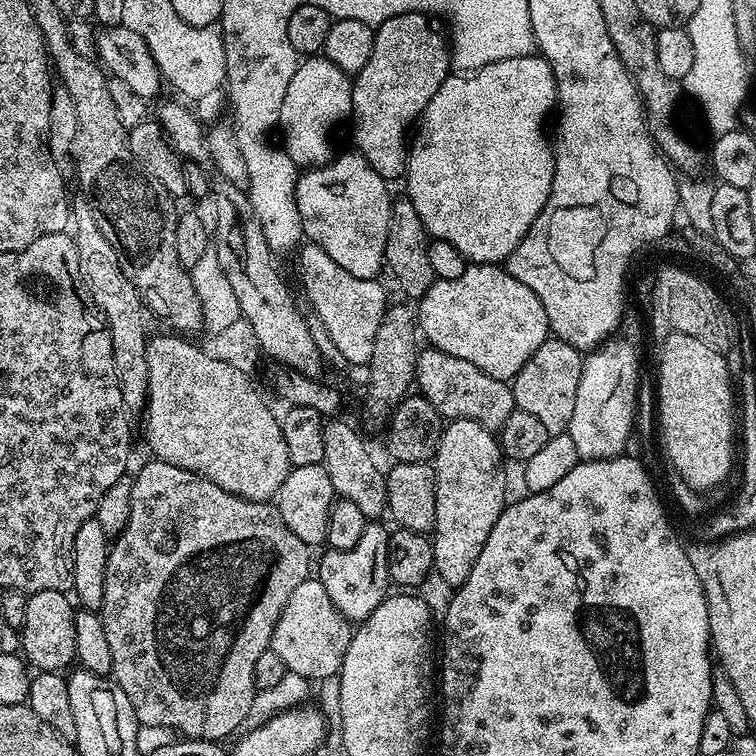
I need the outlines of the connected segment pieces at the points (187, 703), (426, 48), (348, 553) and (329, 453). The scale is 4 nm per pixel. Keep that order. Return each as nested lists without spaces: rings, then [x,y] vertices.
[[[149,459],[149,464],[140,468],[140,473],[135,473],[130,494],[130,522],[122,530],[122,534],[111,541],[106,562],[106,582],[102,594],[102,606],[99,614],[102,626],[106,629],[106,642],[110,645],[110,658],[112,659],[111,679],[130,698],[130,706],[134,706],[134,714],[141,724],[146,726],[162,726],[171,728],[173,733],[190,740],[211,740],[224,742],[224,739],[239,726],[248,720],[252,703],[257,694],[254,666],[262,653],[269,651],[274,626],[282,614],[282,610],[290,602],[294,579],[292,568],[288,563],[292,556],[288,552],[296,552],[296,577],[297,581],[309,579],[308,552],[309,545],[302,542],[290,531],[290,526],[282,522],[282,514],[278,514],[275,503],[263,500],[247,500],[241,496],[230,494],[222,490],[213,480],[205,476],[167,464],[161,460]]]
[[[411,12],[390,18],[382,22],[376,29],[374,50],[370,50],[370,62],[362,66],[362,70],[355,73],[352,80],[352,136],[356,139],[355,151],[378,170],[384,180],[395,182],[405,175],[408,167],[408,149],[410,147],[410,129],[419,121],[425,106],[434,98],[438,86],[450,75],[450,44],[445,33],[431,24],[425,13]]]
[[[370,522],[362,534],[362,539],[350,550],[328,548],[320,560],[318,579],[326,586],[326,594],[334,602],[337,610],[349,622],[363,622],[378,610],[378,606],[390,592],[388,579],[388,537],[389,529],[384,529],[380,522]]]
[[[332,418],[325,423],[322,434],[322,446],[324,447],[324,469],[330,474],[330,486],[334,486],[337,497],[346,502],[354,502],[362,514],[369,518],[380,518],[385,515],[388,507],[386,498],[385,473],[380,472],[368,444],[341,418]]]

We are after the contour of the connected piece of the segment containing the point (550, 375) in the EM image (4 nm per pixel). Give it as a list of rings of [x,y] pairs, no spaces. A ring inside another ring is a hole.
[[[549,338],[542,342],[542,346],[538,346],[538,350],[534,350],[534,354],[530,354],[522,370],[518,370],[518,374],[510,382],[517,408],[539,418],[542,426],[546,426],[549,437],[567,433],[570,417],[574,414],[574,398],[578,394],[578,378],[582,376],[583,365],[581,349]]]

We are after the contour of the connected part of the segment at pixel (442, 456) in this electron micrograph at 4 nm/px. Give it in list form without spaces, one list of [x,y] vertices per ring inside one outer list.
[[[454,420],[443,425],[440,433],[440,441],[436,447],[434,457],[434,467],[436,469],[436,526],[430,533],[432,549],[434,550],[434,562],[432,567],[435,575],[440,575],[440,580],[444,584],[449,584],[449,589],[455,590],[462,586],[462,582],[466,582],[466,578],[470,578],[470,570],[474,570],[474,562],[478,558],[478,554],[482,554],[482,546],[486,546],[486,538],[490,538],[490,530],[494,530],[494,522],[498,522],[498,518],[504,512],[506,507],[506,499],[504,500],[504,491],[508,488],[508,480],[504,477],[504,464],[502,453],[500,451],[499,439],[490,431],[486,430],[486,426],[482,426],[473,420]]]

